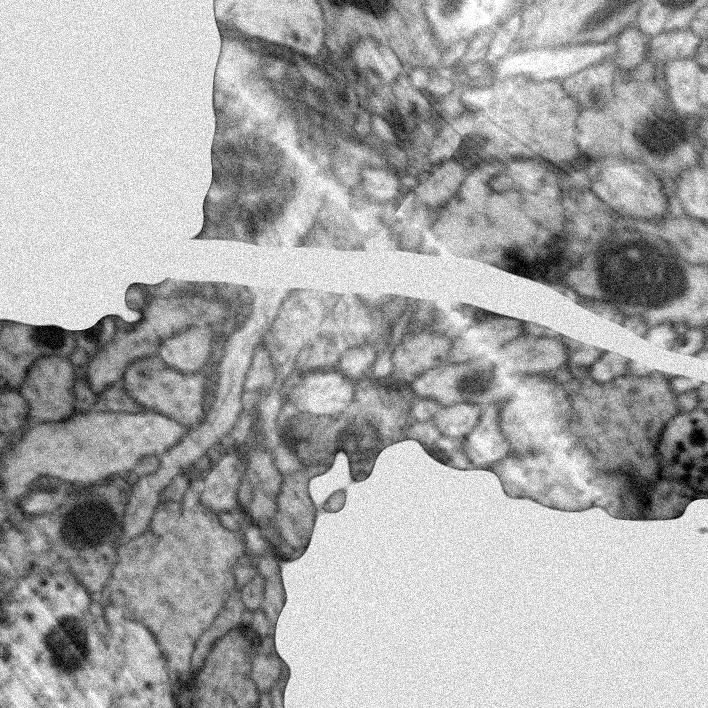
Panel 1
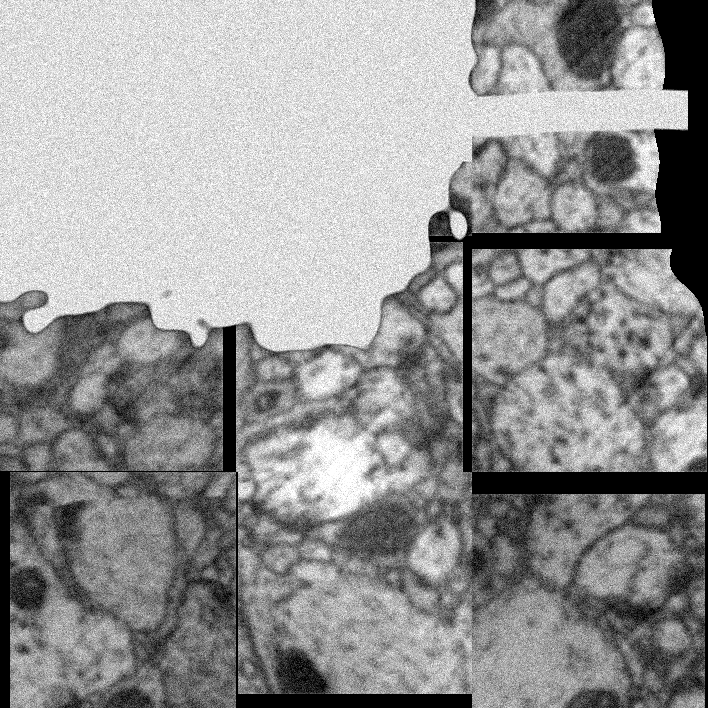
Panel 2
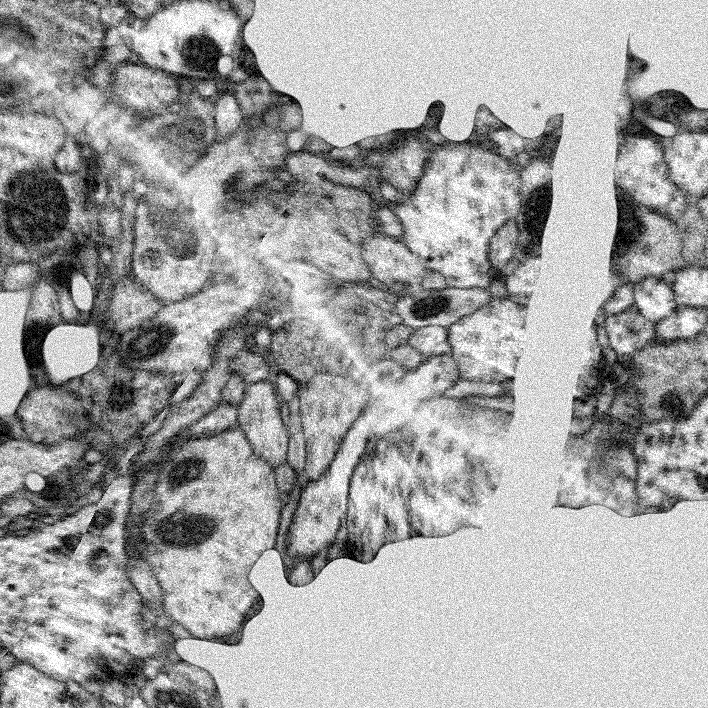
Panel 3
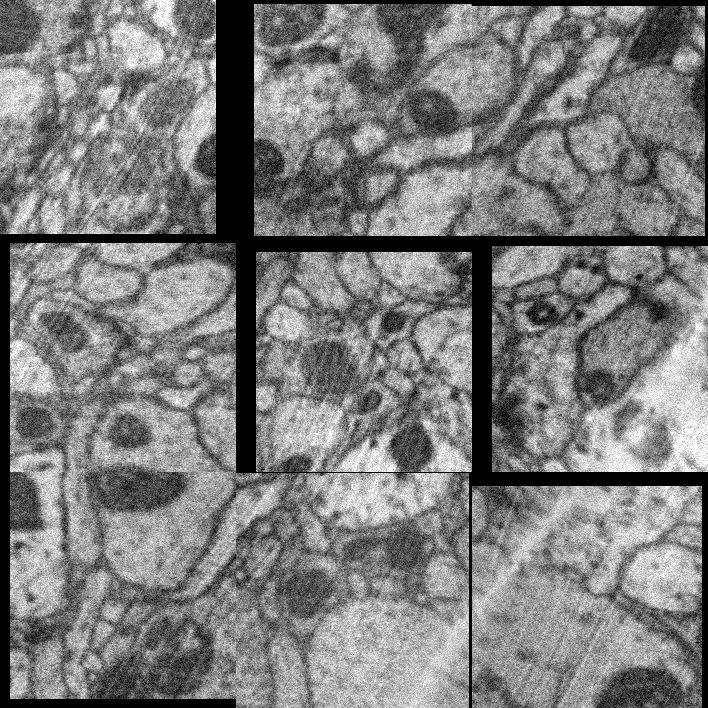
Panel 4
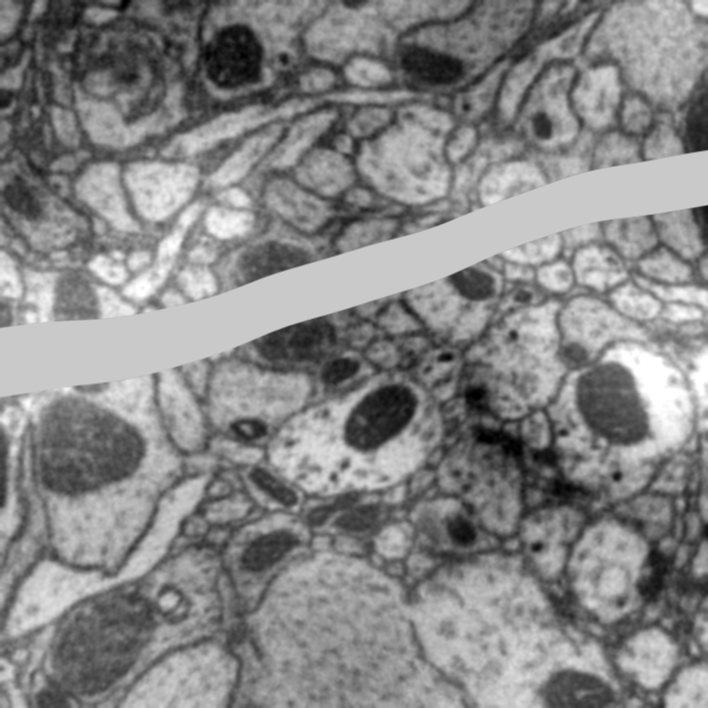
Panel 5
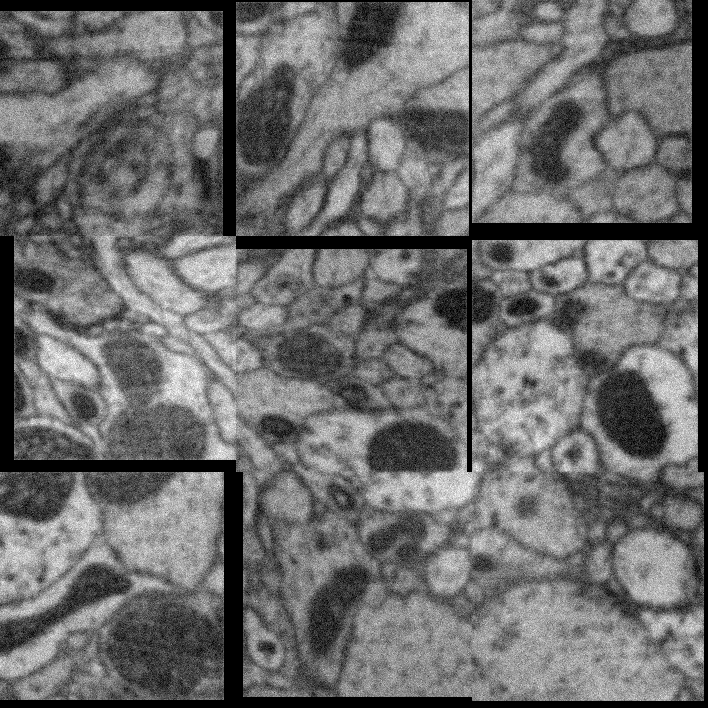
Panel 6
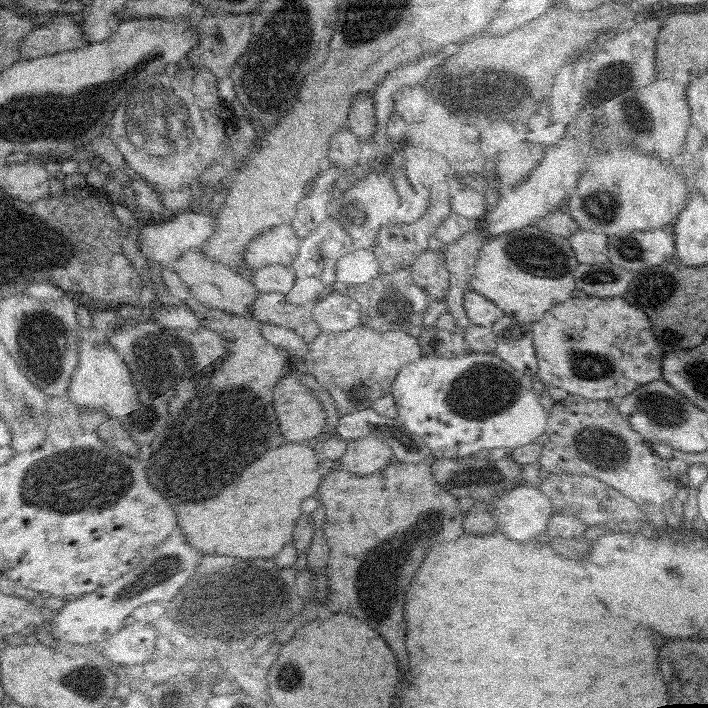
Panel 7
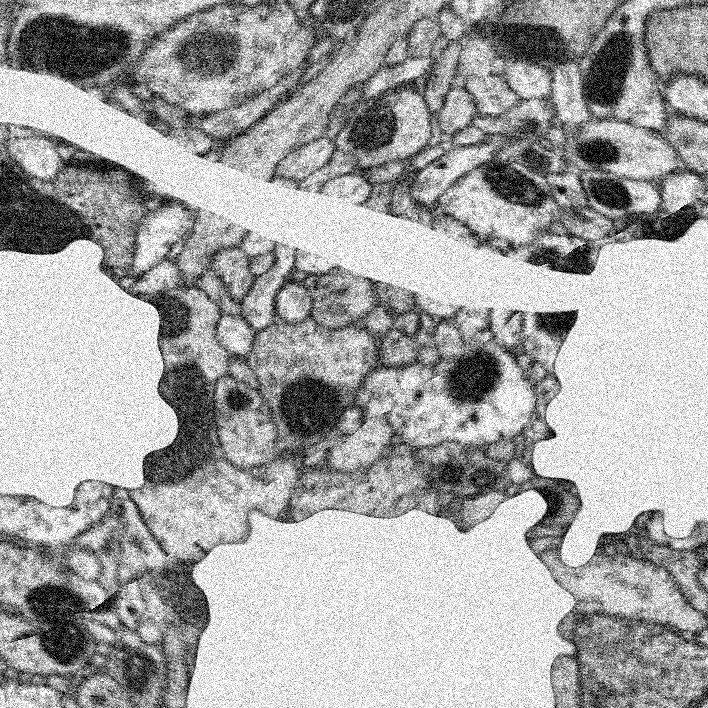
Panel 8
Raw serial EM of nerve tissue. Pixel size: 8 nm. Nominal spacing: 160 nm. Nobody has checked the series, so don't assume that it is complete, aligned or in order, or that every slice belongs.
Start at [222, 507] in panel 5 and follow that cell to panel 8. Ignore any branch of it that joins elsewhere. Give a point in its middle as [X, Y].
[360, 442]

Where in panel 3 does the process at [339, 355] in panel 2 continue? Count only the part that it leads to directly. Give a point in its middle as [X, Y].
[320, 512]

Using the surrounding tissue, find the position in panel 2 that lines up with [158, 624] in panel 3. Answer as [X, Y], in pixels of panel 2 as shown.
[98, 626]

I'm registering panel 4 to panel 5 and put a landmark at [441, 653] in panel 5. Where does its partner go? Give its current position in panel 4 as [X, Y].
[515, 674]

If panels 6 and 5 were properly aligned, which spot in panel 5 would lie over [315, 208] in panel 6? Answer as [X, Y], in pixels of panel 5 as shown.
[295, 121]

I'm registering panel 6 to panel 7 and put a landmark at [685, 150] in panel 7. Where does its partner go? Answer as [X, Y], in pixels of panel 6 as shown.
[602, 180]

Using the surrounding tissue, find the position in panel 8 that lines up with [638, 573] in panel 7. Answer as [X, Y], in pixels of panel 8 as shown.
[571, 573]

